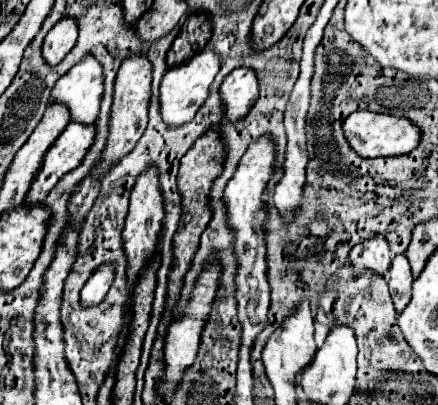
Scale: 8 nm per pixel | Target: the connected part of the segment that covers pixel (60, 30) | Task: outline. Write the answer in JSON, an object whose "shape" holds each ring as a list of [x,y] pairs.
{"shape":[[[72,17],[58,21],[48,31],[42,47],[44,59],[48,61],[48,65],[58,65],[66,57],[66,53],[74,47],[76,37],[78,37],[78,23],[72,21]]]}

